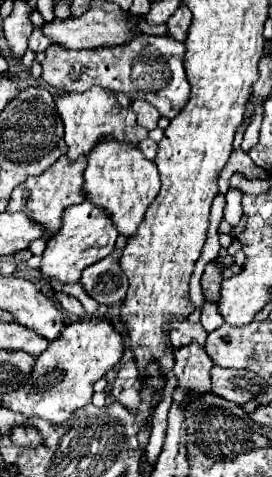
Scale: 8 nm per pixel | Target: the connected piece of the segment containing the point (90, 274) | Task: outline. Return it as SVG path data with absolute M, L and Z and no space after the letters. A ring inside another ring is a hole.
M114 251L112 255L104 257L100 263L88 267L80 277L84 291L100 305L114 305L122 301L126 295L128 281L118 261L120 261L120 253Z

